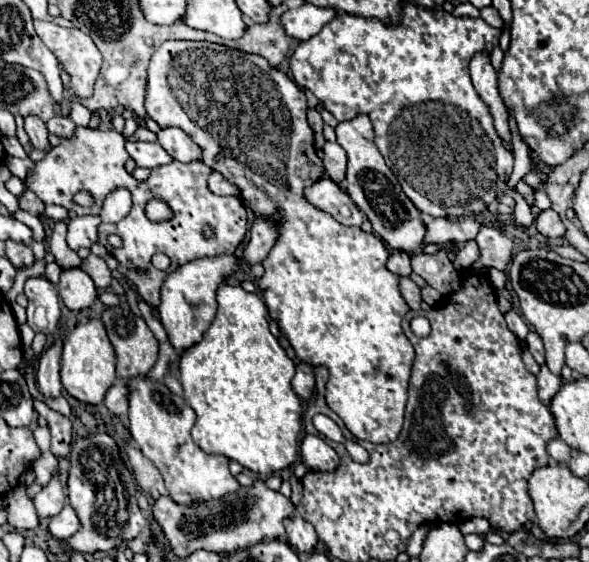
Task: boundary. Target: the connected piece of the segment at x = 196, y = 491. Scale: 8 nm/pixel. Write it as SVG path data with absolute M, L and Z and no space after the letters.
M137 378L129 380L133 392L129 396L129 432L139 444L141 452L161 472L169 496L177 504L193 504L203 500L221 500L229 492L237 492L241 484L229 472L229 460L225 456L205 454L193 444L191 428L195 424L195 412L187 408L181 396L175 396L165 384Z

